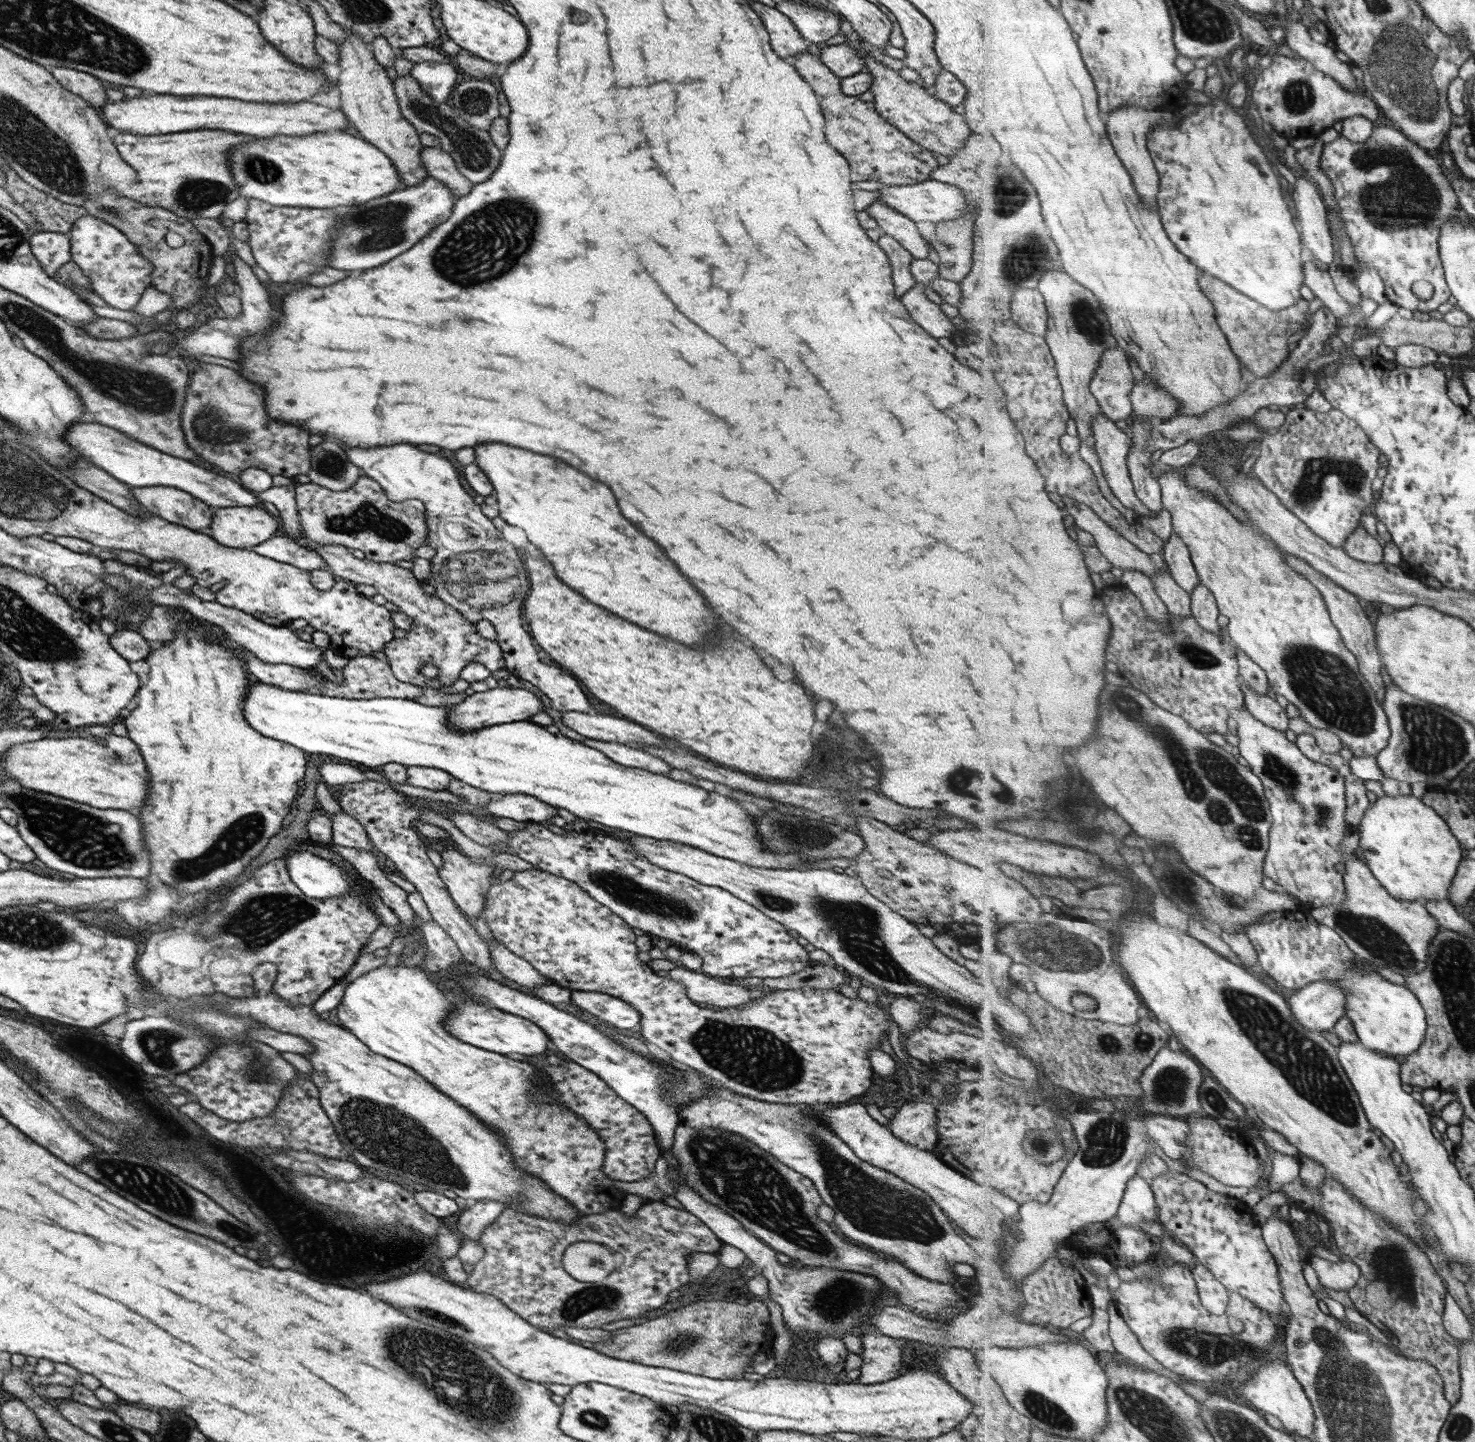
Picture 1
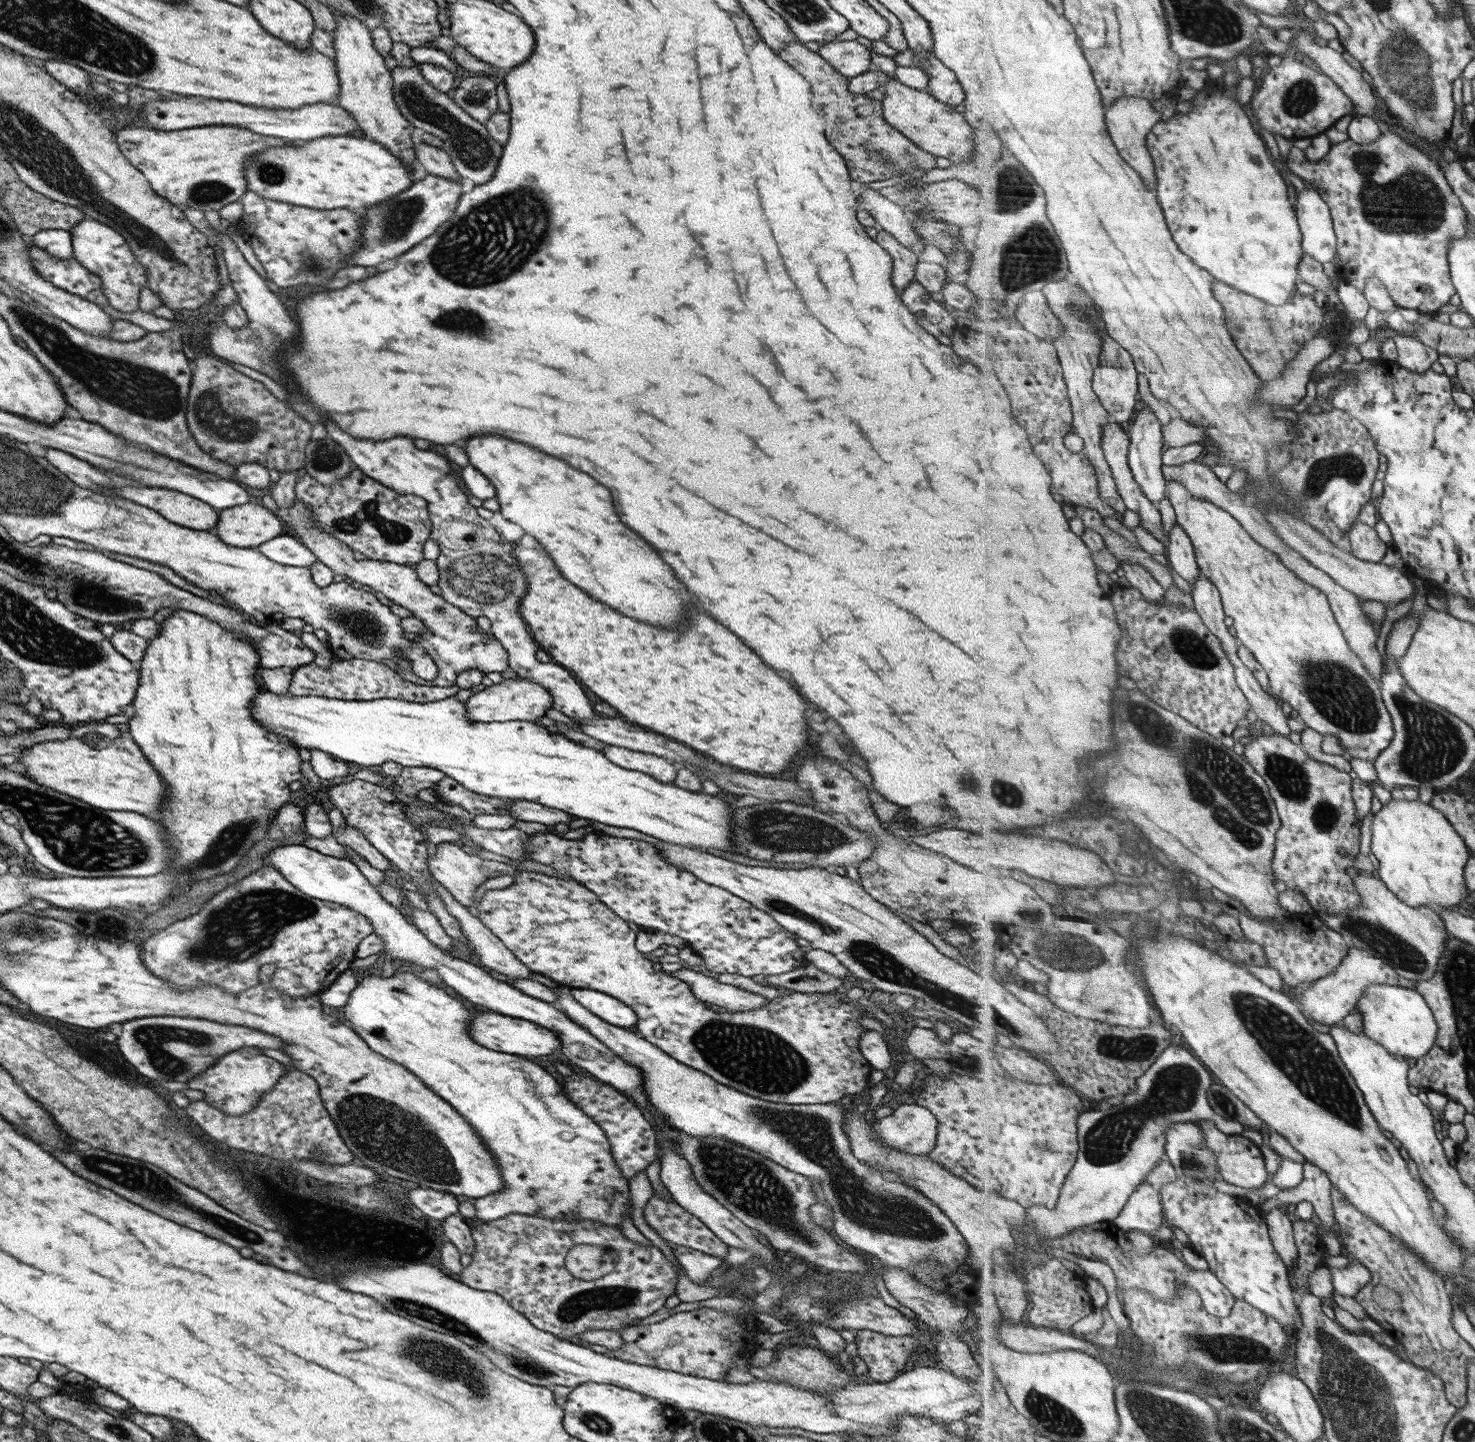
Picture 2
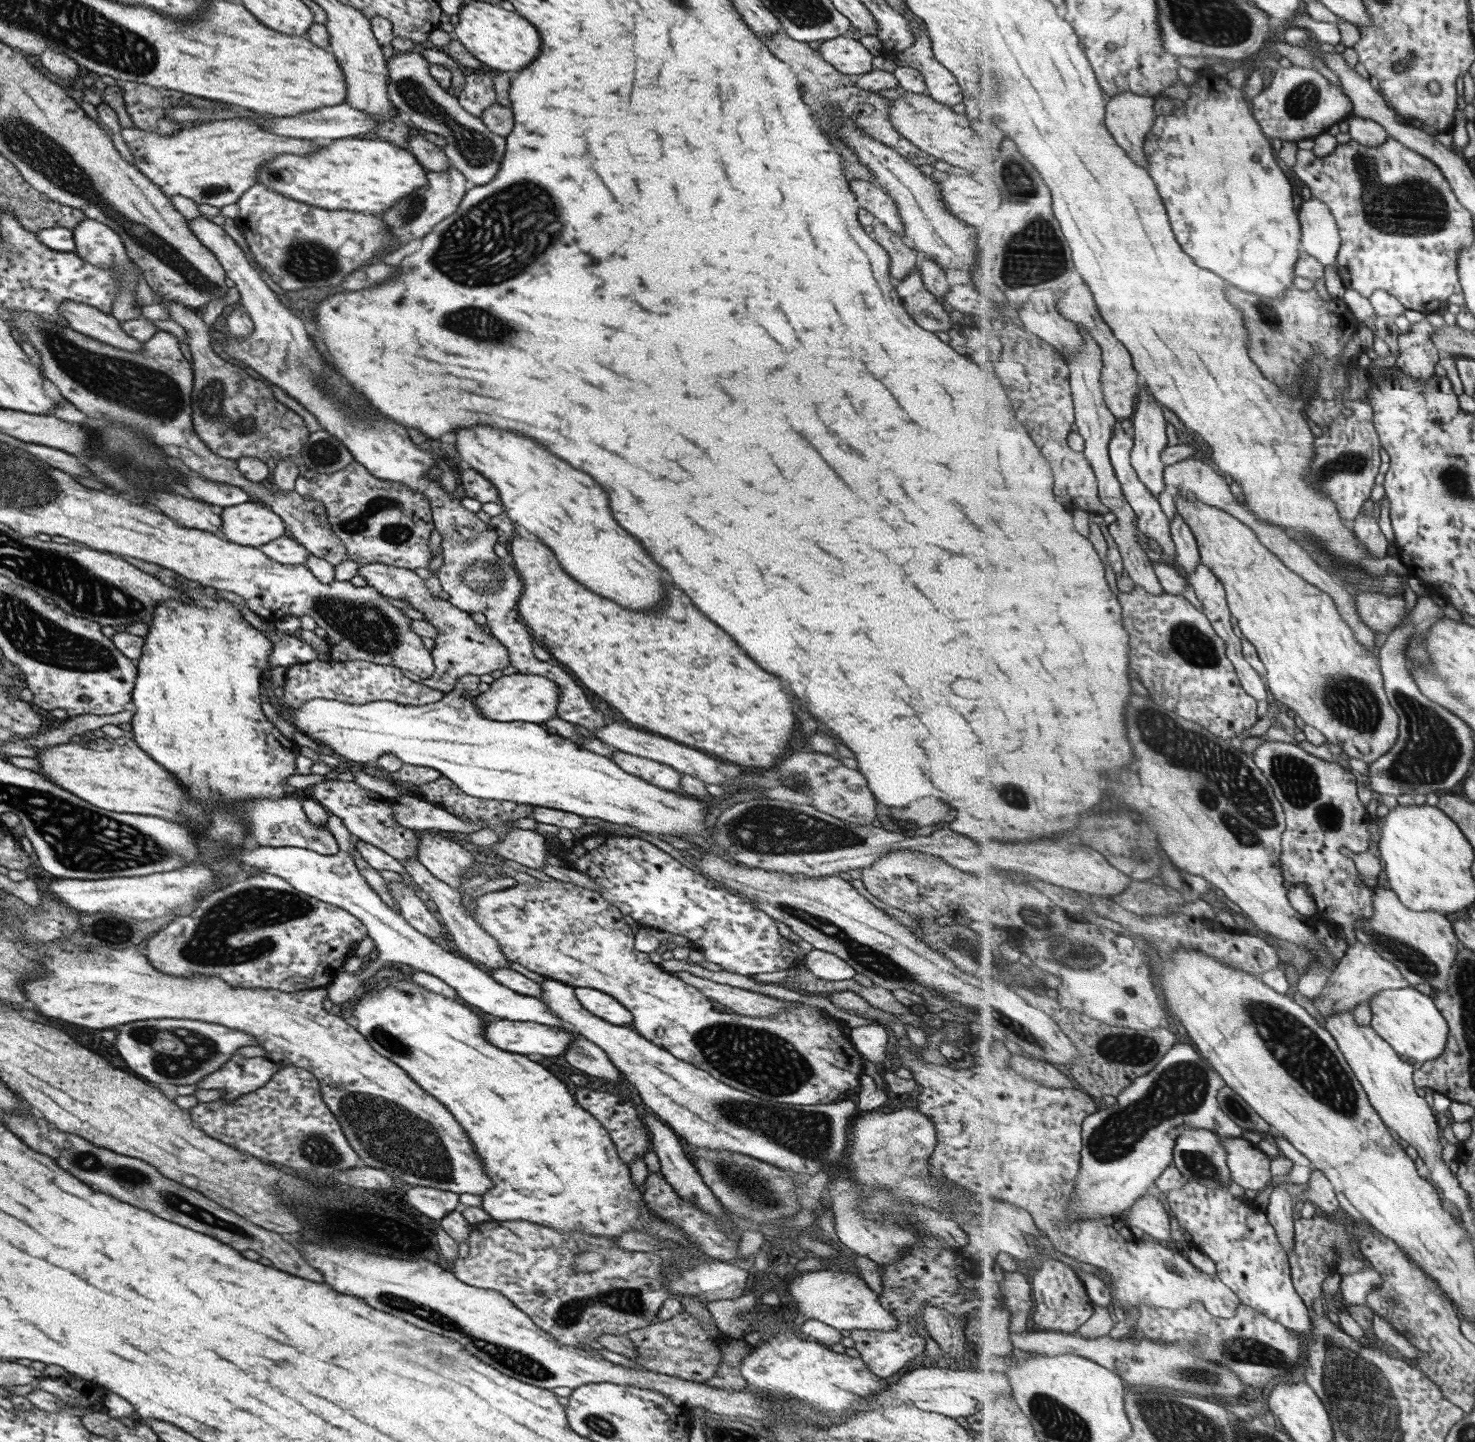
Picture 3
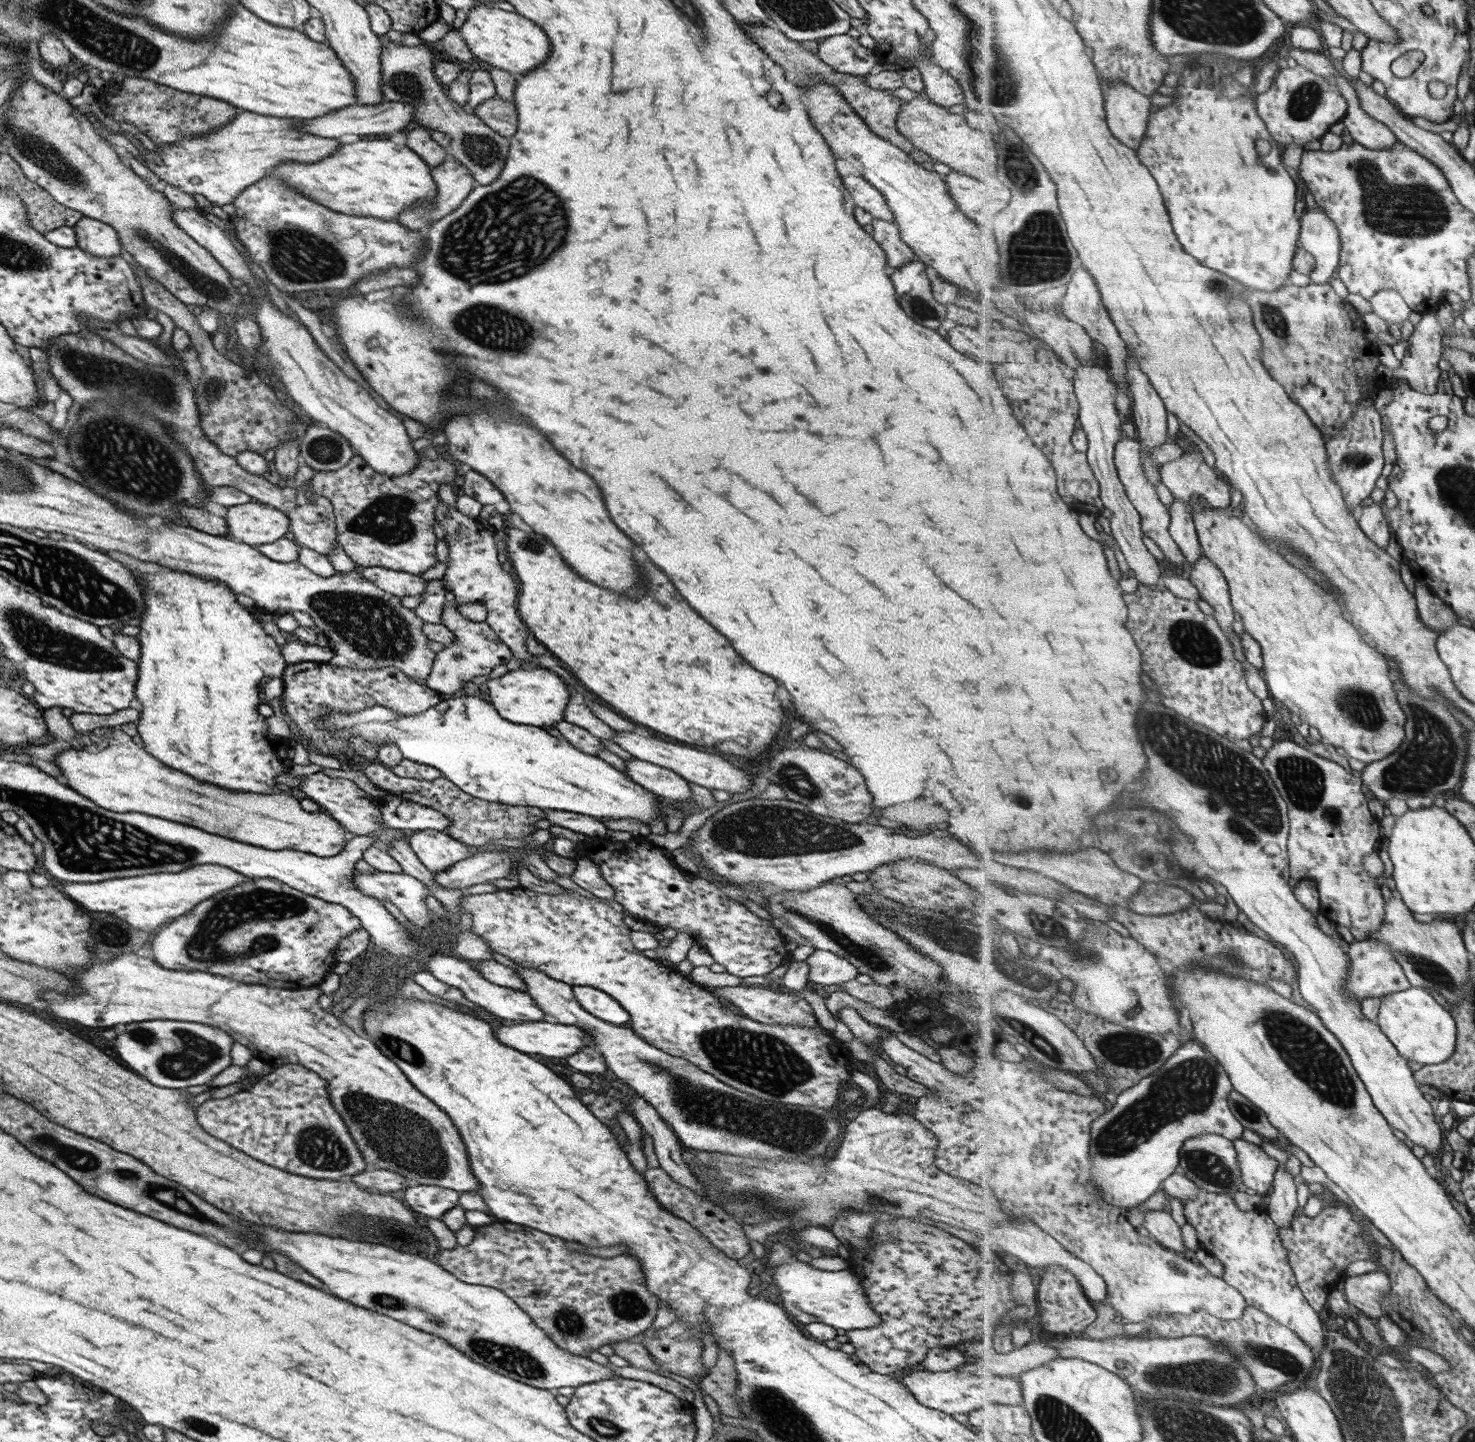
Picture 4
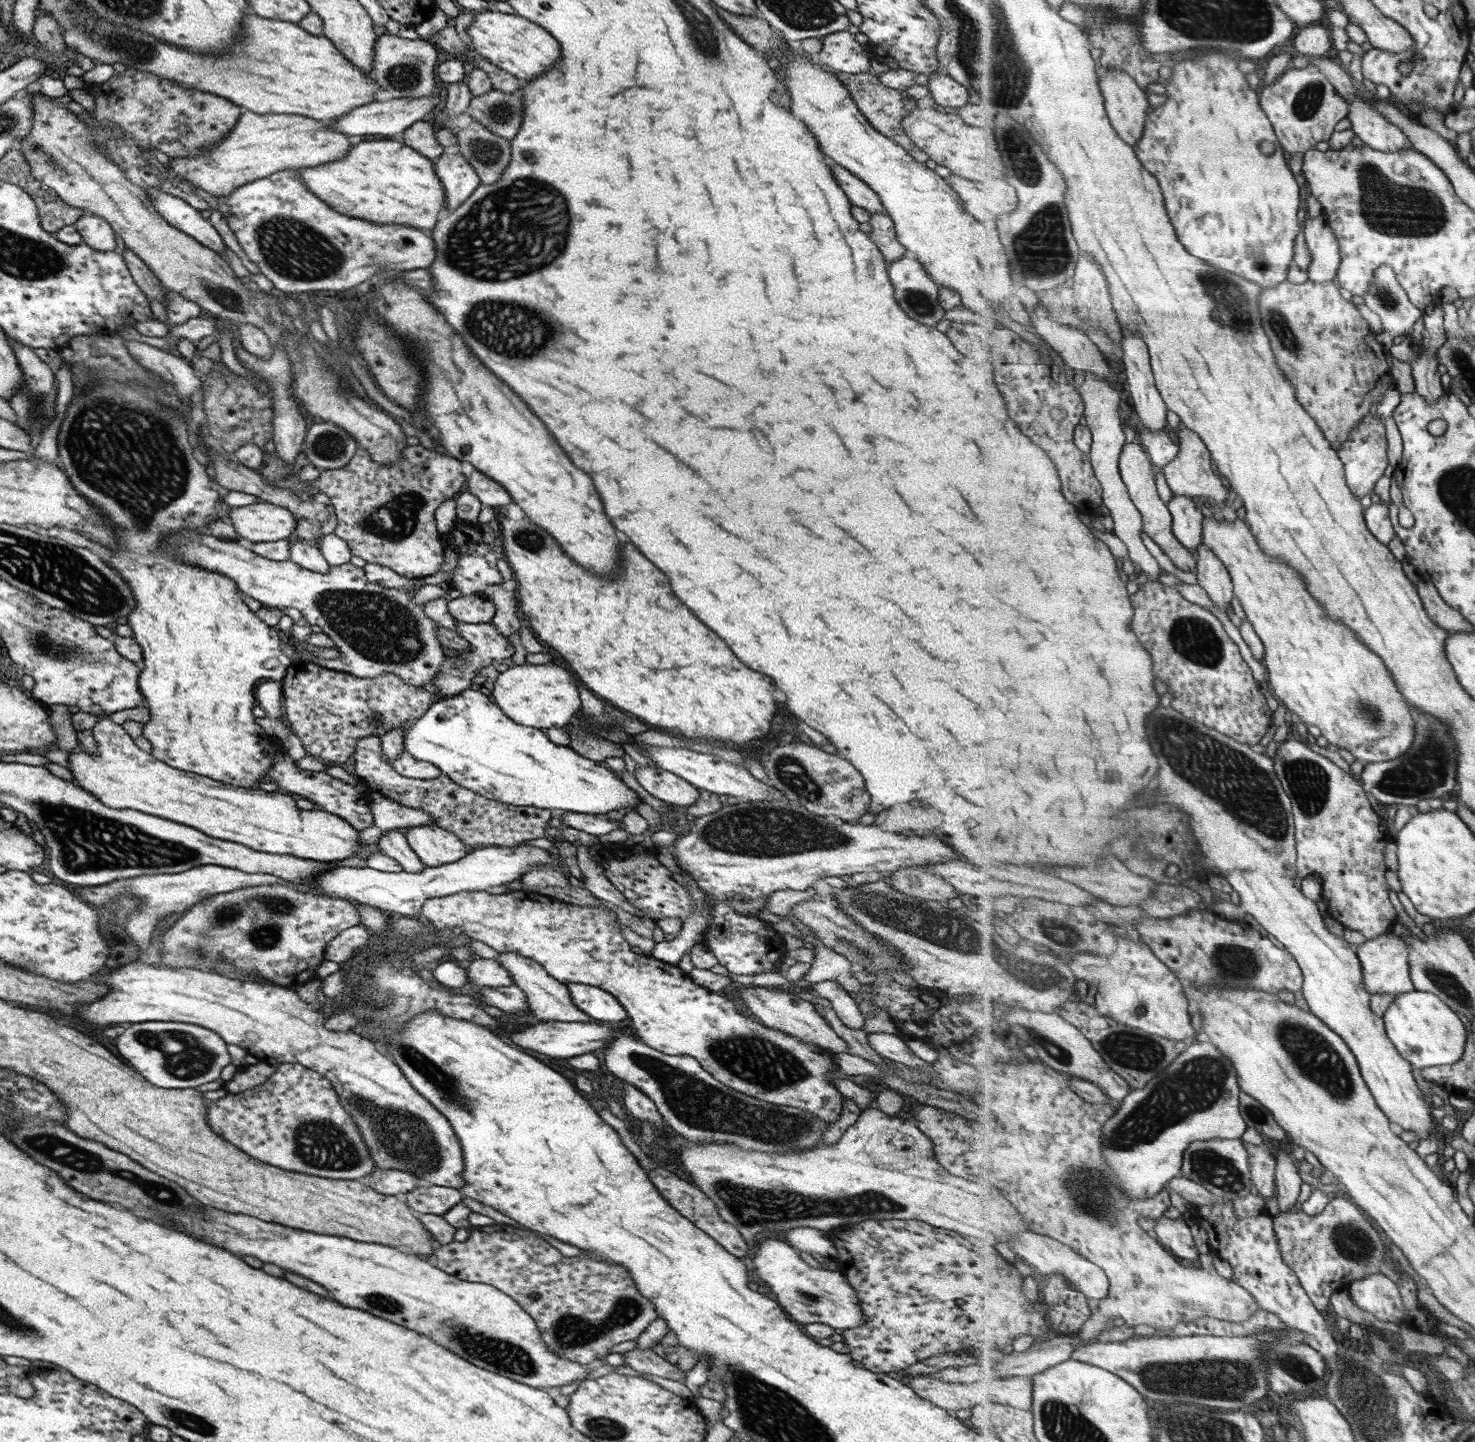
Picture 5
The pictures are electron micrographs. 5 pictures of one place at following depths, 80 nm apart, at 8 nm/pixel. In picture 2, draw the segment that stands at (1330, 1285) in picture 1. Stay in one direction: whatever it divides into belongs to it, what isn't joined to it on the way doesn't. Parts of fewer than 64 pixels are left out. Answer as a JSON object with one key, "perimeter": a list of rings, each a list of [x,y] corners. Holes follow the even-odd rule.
{"perimeter":[[[1361,1263],[1354,1264],[1343,1269],[1325,1266],[1331,1275],[1333,1291],[1341,1294],[1341,1296],[1354,1297],[1358,1295],[1362,1288],[1372,1281],[1372,1272]]]}

